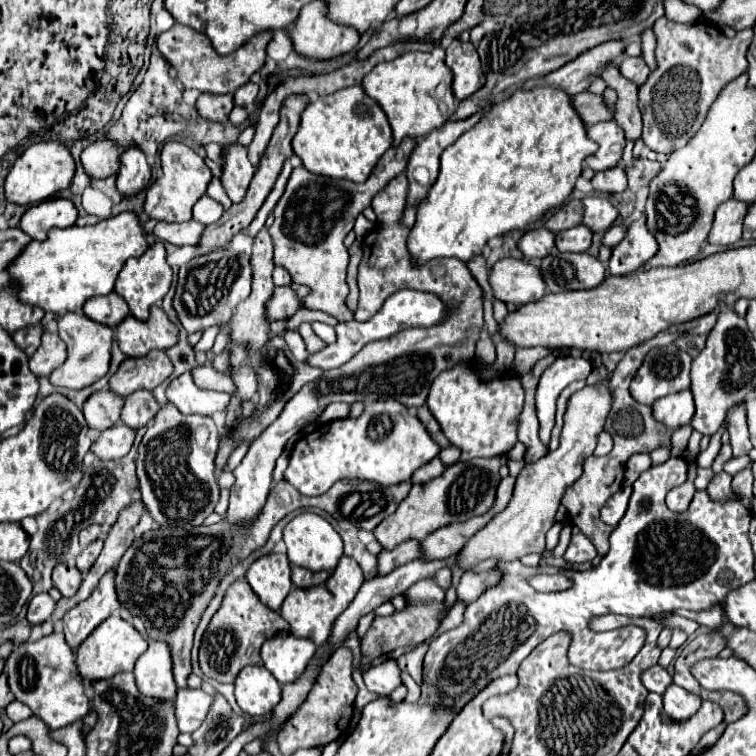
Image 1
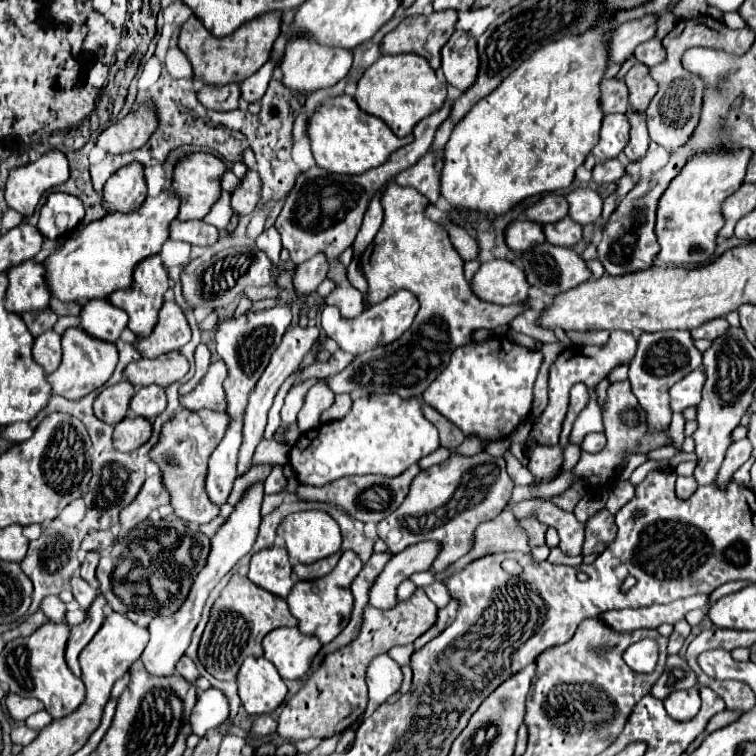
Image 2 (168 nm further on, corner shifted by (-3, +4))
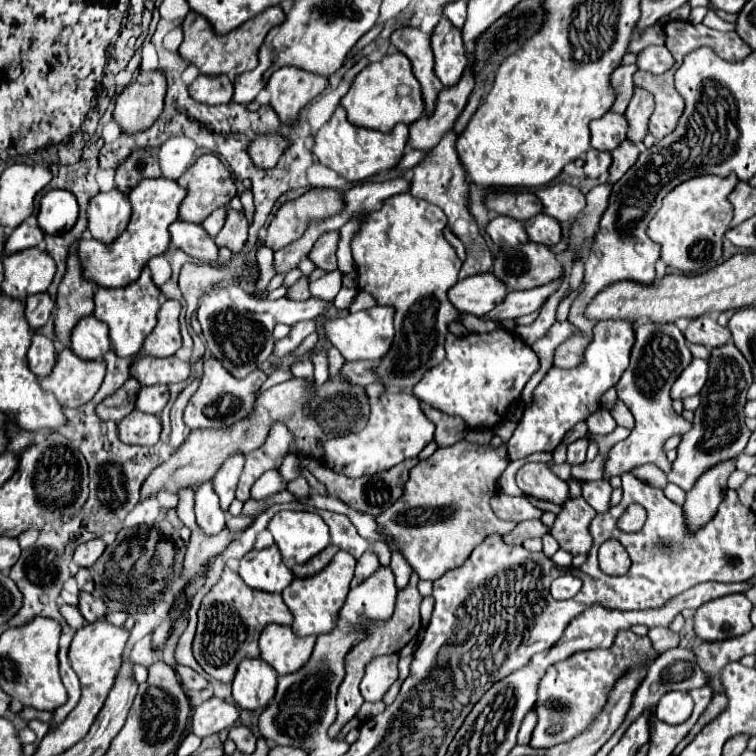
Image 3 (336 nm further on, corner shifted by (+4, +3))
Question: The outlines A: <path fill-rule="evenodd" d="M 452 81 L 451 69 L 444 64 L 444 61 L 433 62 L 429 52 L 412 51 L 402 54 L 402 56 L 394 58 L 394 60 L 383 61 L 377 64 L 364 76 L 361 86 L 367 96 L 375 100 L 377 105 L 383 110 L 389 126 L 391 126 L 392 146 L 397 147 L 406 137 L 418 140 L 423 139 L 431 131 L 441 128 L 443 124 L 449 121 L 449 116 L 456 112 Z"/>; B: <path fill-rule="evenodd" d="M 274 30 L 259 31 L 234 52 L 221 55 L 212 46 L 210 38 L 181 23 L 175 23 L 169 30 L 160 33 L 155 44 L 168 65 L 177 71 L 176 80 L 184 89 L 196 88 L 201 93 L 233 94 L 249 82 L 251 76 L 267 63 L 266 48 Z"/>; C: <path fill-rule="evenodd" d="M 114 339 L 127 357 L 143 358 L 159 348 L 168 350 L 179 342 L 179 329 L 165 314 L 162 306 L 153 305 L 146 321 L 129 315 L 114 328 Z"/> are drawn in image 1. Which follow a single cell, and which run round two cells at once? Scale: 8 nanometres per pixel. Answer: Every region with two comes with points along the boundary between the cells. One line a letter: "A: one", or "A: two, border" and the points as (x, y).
A: one
B: one
C: one

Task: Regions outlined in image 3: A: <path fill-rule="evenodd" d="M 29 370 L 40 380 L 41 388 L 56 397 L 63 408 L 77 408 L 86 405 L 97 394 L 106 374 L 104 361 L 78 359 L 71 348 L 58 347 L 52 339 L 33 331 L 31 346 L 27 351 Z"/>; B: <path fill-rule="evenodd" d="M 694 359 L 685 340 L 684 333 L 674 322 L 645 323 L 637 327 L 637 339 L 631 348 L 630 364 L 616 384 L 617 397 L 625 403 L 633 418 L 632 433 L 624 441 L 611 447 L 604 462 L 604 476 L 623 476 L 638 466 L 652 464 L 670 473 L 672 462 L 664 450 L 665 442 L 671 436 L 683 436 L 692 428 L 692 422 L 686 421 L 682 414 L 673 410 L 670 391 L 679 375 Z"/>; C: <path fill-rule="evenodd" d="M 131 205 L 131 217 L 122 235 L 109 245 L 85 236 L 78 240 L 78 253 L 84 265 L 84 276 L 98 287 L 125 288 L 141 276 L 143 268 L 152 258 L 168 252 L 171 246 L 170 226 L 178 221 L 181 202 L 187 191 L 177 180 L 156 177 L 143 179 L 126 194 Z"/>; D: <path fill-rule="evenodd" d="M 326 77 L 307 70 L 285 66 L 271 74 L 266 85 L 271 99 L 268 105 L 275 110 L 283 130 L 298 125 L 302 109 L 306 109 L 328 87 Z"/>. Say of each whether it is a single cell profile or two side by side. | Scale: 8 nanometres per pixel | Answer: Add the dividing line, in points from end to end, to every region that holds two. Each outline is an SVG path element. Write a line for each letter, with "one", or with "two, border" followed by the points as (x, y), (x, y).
A: two, border (57, 350), (54, 366), (40, 380)
B: one
C: one
D: one

